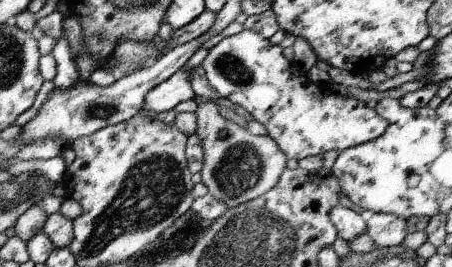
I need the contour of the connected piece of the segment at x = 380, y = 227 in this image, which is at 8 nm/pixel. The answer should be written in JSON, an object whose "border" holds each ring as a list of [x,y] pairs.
{"border":[[[372,213],[366,218],[366,232],[378,247],[401,245],[408,233],[406,219],[389,213]]]}

